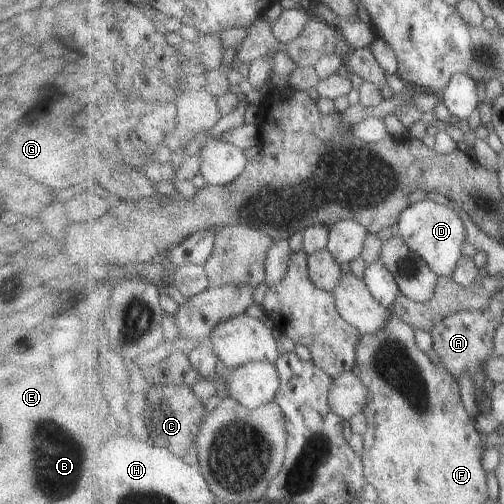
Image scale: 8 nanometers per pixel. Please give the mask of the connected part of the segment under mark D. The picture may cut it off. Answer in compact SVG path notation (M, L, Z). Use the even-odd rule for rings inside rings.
M424 198L407 208L399 218L396 234L403 236L407 246L417 252L439 277L452 276L463 258L463 243L467 241L467 230L457 210Z

